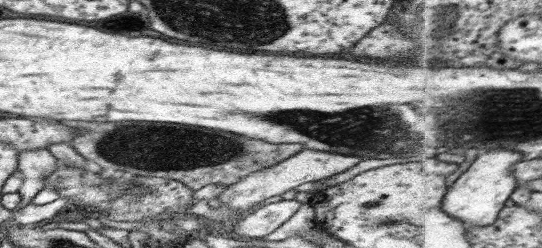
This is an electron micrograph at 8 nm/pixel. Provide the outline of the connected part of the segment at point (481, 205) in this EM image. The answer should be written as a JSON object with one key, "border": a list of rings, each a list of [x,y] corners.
{"border":[[[509,148],[490,149],[478,154],[468,170],[450,185],[443,200],[443,211],[466,222],[468,227],[493,225],[504,204],[511,199],[519,186],[515,175],[515,165],[523,160],[523,152]]]}

